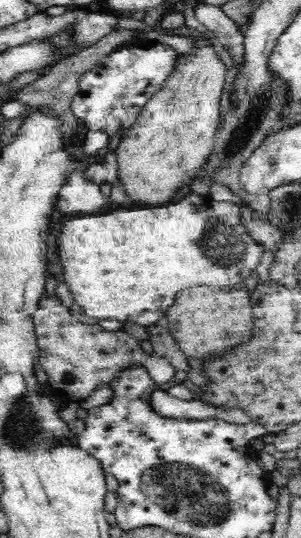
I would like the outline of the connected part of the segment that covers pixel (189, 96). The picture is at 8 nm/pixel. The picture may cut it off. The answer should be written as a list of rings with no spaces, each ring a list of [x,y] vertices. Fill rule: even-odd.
[[[200,35],[198,51],[194,55],[182,55],[180,59],[176,57],[172,71],[165,77],[161,87],[149,96],[144,107],[137,112],[136,123],[124,132],[119,147],[114,151],[119,165],[117,181],[122,184],[127,194],[126,201],[140,204],[168,203],[176,197],[176,192],[180,191],[181,187],[190,186],[194,181],[194,175],[204,167],[213,151],[213,140],[222,109],[222,89],[226,89],[224,75],[226,69],[208,37]]]

